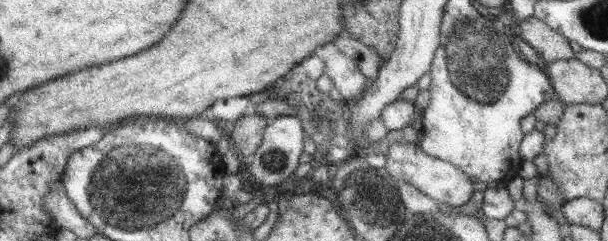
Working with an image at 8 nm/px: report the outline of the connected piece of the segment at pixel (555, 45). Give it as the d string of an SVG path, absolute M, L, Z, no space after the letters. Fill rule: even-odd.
M532 16L522 19L514 26L521 40L530 45L546 65L558 59L568 60L574 57L566 38L552 30L542 20Z

